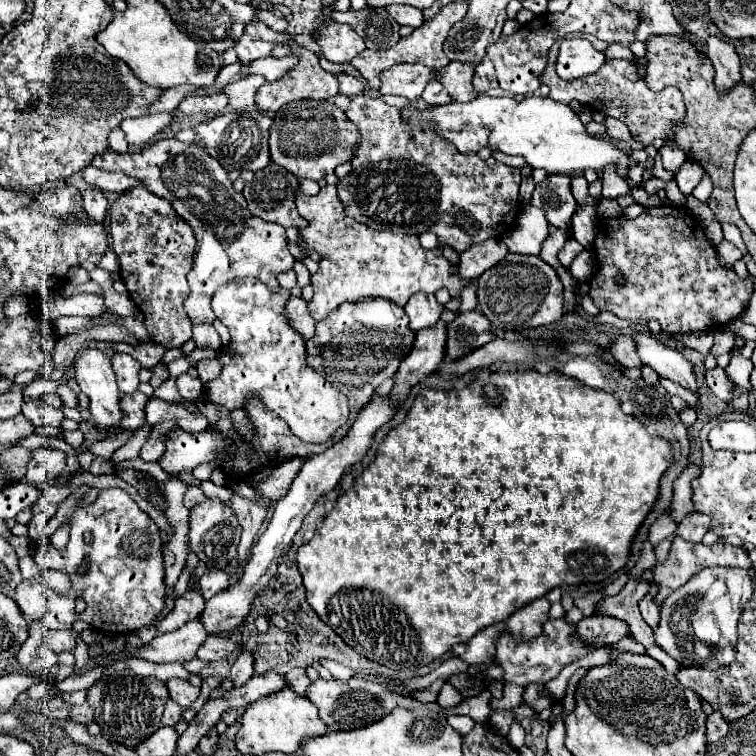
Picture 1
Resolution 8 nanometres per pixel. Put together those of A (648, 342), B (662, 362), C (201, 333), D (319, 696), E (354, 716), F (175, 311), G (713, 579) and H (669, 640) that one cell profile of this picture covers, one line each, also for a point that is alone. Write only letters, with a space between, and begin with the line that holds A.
A B
C
D E
F
G H

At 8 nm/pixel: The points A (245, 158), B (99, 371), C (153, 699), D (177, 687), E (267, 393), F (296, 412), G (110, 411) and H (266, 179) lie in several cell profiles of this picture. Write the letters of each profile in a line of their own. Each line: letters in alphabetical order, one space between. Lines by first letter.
A
B G
C
D
E F
H

